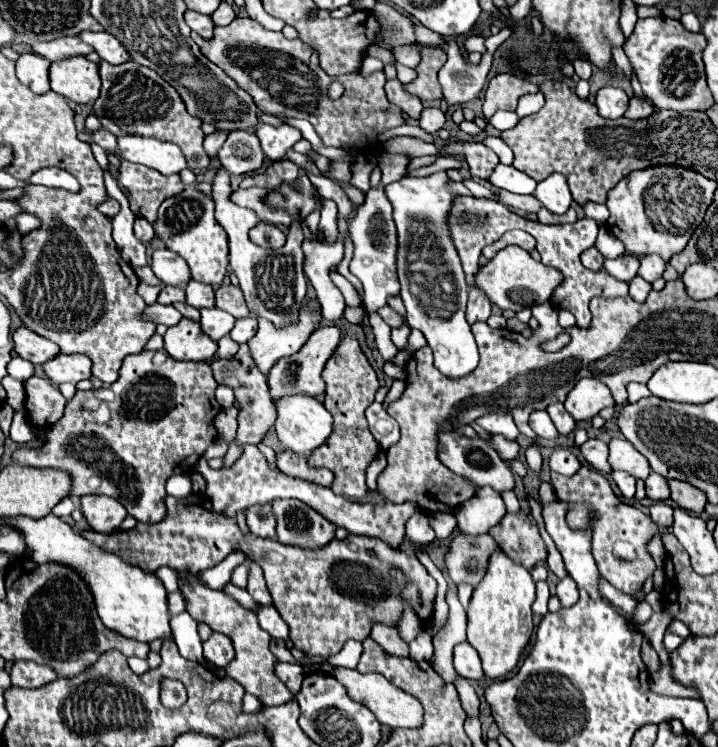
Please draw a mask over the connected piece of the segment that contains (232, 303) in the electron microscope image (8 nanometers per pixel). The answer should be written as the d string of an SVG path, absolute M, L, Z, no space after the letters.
M233 284L219 286L215 296L217 296L217 308L229 312L233 318L249 316L249 308L247 308L247 304L243 300L243 294L237 286L233 286Z

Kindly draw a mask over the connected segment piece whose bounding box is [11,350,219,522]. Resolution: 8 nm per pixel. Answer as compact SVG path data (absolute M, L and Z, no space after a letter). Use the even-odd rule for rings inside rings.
M145 350L137 356L125 358L125 364L121 368L121 376L117 382L113 382L109 388L99 388L99 390L87 390L87 392L77 392L65 406L65 414L61 416L61 420L57 420L57 424L51 424L45 430L45 444L41 448L29 448L29 446L21 446L13 452L13 462L21 464L21 466L35 466L35 468L57 468L57 470L65 470L71 474L71 498L79 498L85 494L105 494L105 496L113 496L115 500L119 500L125 510L129 512L129 516L137 518L139 522L159 522L165 516L165 504L163 498L165 494L165 480L173 474L187 474L191 472L191 468L197 464L197 460L201 458L201 454L209 448L209 444L215 440L215 428L211 426L213 416L217 414L217 404L215 404L215 390L217 390L217 382L211 374L211 366L207 362L151 362L153 352ZM103 390L111 392L109 400L103 400Z

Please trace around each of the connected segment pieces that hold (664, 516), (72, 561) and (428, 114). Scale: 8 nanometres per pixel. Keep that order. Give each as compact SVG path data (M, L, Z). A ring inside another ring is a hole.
M655 502L651 508L651 518L655 524L659 524L659 528L667 530L673 524L673 508L665 502Z
M53 516L51 518L9 518L5 520L7 528L17 528L25 534L27 542L27 556L33 558L35 562L63 562L75 568L83 580L89 584L99 618L109 630L115 630L127 638L139 640L139 642L151 642L157 638L169 638L171 628L169 628L169 610L167 610L167 590L157 580L157 576L125 564L119 560L115 554L107 554L101 548L95 548L89 540L85 540L79 532L73 530L67 522L61 518Z
M423 108L421 116L419 116L419 126L423 130L427 130L429 134L435 134L437 130L441 130L445 124L445 114L439 108Z

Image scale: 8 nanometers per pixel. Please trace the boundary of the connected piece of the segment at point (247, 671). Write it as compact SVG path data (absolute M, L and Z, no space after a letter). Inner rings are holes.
M183 572L181 578L183 578L181 580L181 592L187 598L187 612L197 622L205 622L215 632L221 632L221 634L225 634L225 636L229 636L233 640L235 658L225 666L227 676L237 680L247 692L259 696L263 706L279 706L279 704L289 702L293 698L293 694L289 692L289 688L273 672L273 666L275 666L277 658L269 650L271 636L269 636L269 632L265 632L259 626L257 616L251 610L243 608L237 600L229 598L227 594L223 594L219 590L211 590L207 586L201 586L193 576Z

